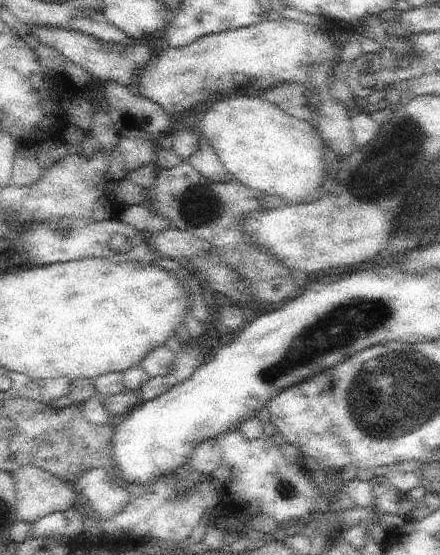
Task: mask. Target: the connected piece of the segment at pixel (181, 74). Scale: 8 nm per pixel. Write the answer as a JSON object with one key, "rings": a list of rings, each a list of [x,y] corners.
{"rings":[[[287,18],[267,20],[252,26],[227,30],[218,34],[203,36],[182,48],[167,47],[155,57],[155,61],[147,62],[141,69],[136,69],[136,94],[156,103],[170,116],[189,111],[205,101],[217,101],[222,97],[228,98],[235,94],[246,96],[262,96],[270,87],[281,82],[299,82],[317,89],[320,97],[318,113],[314,125],[319,130],[321,138],[338,157],[349,157],[356,150],[350,111],[333,97],[330,90],[332,65],[338,60],[338,48],[331,39],[329,28],[312,26]]]}

